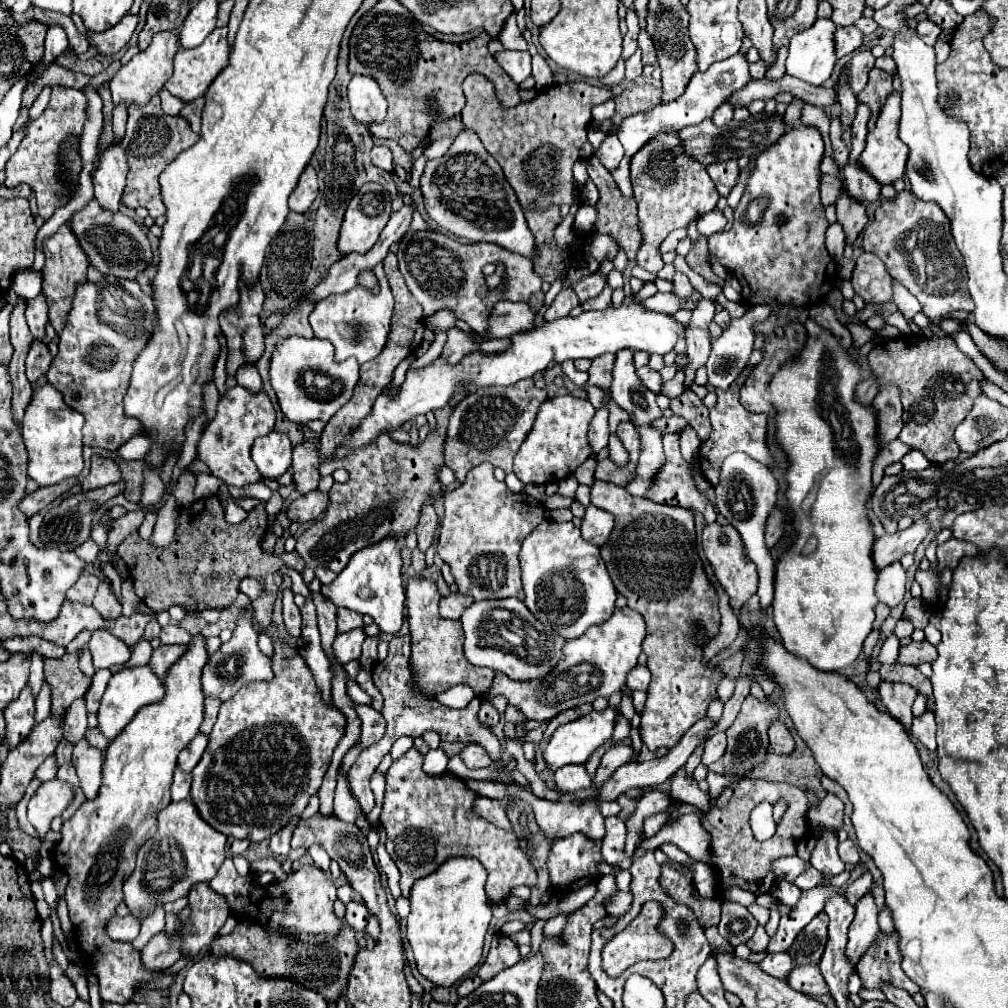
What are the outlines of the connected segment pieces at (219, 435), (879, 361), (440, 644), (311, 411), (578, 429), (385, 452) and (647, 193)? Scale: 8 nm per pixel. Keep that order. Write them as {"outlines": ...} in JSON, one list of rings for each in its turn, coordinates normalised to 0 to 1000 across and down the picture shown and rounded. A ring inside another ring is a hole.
{"outlines":[[[[240,382],[226,386],[216,398],[214,414],[206,420],[196,439],[196,455],[202,457],[210,471],[224,477],[230,483],[242,483],[246,479],[254,479],[260,475],[256,463],[248,453],[248,443],[254,434],[264,432],[272,426],[274,410],[268,400],[268,394],[262,388],[250,390]]],[[[895,332],[891,336],[875,338],[861,350],[865,370],[873,382],[887,378],[895,388],[897,426],[893,438],[911,445],[927,461],[948,455],[952,445],[946,438],[946,426],[962,410],[964,398],[974,390],[970,376],[974,368],[958,354],[944,336],[921,336],[915,332]]],[[[405,572],[403,580],[403,606],[407,616],[407,630],[409,630],[409,650],[407,650],[407,680],[411,689],[433,691],[448,684],[450,680],[466,680],[474,691],[478,686],[486,682],[490,674],[490,666],[482,662],[470,662],[460,652],[460,638],[458,638],[458,620],[456,616],[438,614],[435,610],[435,596],[437,588],[433,580],[419,572]]],[[[286,334],[280,336],[268,356],[268,376],[270,384],[276,392],[276,400],[280,410],[292,420],[306,418],[327,418],[329,412],[335,410],[339,402],[349,396],[351,384],[357,376],[357,362],[353,356],[343,356],[339,360],[331,360],[331,344],[319,336],[302,336],[302,334]],[[310,368],[313,376],[302,376],[304,370]]],[[[567,392],[548,394],[542,400],[538,400],[528,428],[524,430],[516,447],[510,453],[510,469],[522,481],[554,479],[556,475],[562,475],[563,471],[567,471],[585,453],[581,428],[589,410],[591,408],[583,396],[573,396]]],[[[446,404],[442,408],[433,408],[435,424],[425,432],[421,439],[413,445],[403,439],[397,441],[387,436],[387,432],[379,432],[367,447],[355,447],[351,455],[339,455],[333,459],[317,461],[317,471],[329,471],[335,463],[347,469],[347,475],[341,481],[331,481],[327,485],[327,503],[312,521],[308,521],[300,531],[296,531],[294,547],[304,557],[300,572],[312,572],[315,563],[325,563],[329,566],[339,566],[347,557],[351,547],[381,535],[383,531],[405,529],[415,519],[415,505],[419,503],[419,495],[431,497],[437,491],[437,477],[433,473],[433,463],[440,459],[438,441],[442,436],[442,414],[446,414]]],[[[661,130],[661,134],[647,138],[647,142],[637,146],[625,162],[625,180],[633,201],[633,225],[637,231],[637,245],[631,253],[631,261],[645,271],[653,271],[659,265],[653,245],[661,233],[669,227],[683,225],[685,219],[706,209],[714,195],[706,178],[700,174],[700,166],[690,158],[677,154],[669,134],[669,130]]]]}

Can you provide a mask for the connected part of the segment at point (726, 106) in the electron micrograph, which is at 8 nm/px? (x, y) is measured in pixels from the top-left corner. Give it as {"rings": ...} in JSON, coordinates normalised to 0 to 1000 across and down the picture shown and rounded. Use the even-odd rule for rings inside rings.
{"rings":[[[716,102],[716,104],[708,110],[706,120],[708,120],[710,124],[720,124],[720,122],[726,118],[726,110],[728,110],[728,106],[724,106],[724,102]]]}

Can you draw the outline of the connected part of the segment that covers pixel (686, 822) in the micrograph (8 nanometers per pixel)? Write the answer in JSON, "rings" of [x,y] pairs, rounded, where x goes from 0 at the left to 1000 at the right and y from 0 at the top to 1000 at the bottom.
{"rings":[[[677,809],[675,813],[671,813],[667,818],[659,818],[653,828],[647,831],[641,831],[637,834],[628,849],[627,854],[638,850],[642,845],[649,844],[654,841],[655,836],[669,836],[671,840],[675,840],[679,846],[683,846],[687,852],[690,854],[698,854],[702,852],[702,842],[704,842],[704,830],[702,826],[696,822],[692,809]]]}

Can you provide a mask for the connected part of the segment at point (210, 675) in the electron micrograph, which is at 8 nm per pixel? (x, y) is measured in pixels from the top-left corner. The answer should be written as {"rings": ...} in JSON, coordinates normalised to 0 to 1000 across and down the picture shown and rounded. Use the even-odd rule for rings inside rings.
{"rings":[[[242,608],[232,624],[232,632],[226,638],[220,638],[220,642],[206,652],[202,664],[200,664],[200,684],[204,691],[226,695],[230,693],[236,684],[248,676],[268,676],[270,664],[268,654],[256,644],[256,628],[252,626],[248,618],[248,610]]]}

